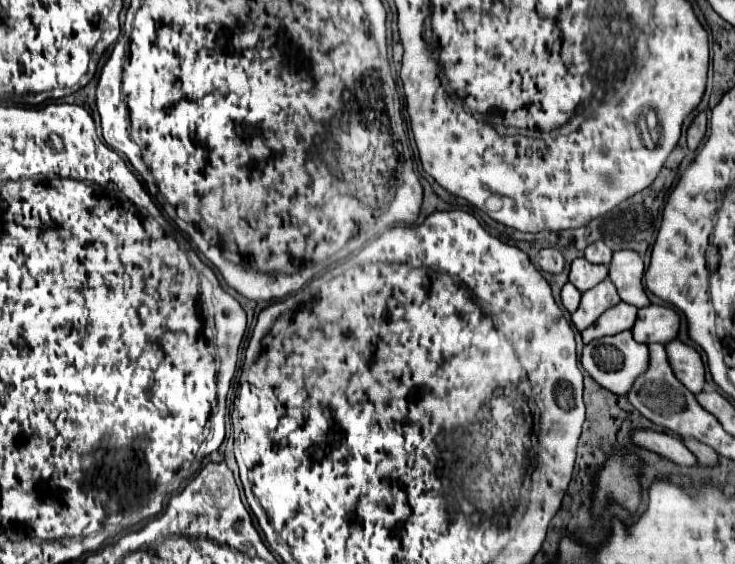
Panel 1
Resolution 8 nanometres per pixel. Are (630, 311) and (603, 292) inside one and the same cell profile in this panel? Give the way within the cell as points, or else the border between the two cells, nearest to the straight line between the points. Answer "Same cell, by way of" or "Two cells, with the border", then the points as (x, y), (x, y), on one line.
Two cells, with the border (581, 332), (596, 323), (598, 317), (604, 311), (621, 302)

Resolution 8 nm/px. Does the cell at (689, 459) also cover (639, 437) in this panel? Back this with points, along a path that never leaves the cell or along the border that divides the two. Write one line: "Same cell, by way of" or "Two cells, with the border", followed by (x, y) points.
Same cell, by way of (664, 441)

